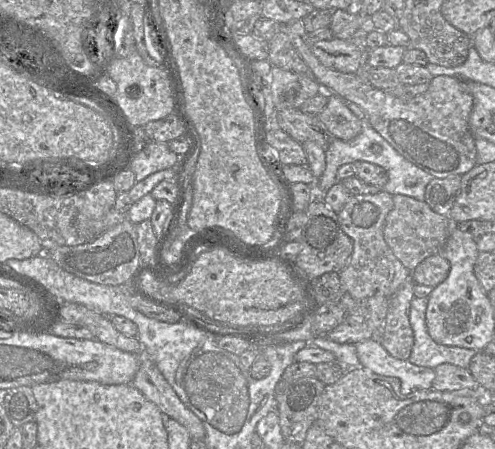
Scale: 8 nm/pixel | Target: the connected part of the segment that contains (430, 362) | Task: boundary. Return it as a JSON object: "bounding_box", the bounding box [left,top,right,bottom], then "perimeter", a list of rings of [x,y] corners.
{"bounding_box":[408,297,477,369],"perimeter":[[[414,297],[410,303],[409,323],[414,334],[414,343],[408,361],[414,365],[435,369],[440,364],[453,364],[468,369],[471,358],[477,351],[473,349],[445,346],[436,343],[429,335],[426,327],[425,314],[428,304],[428,297]]]}

